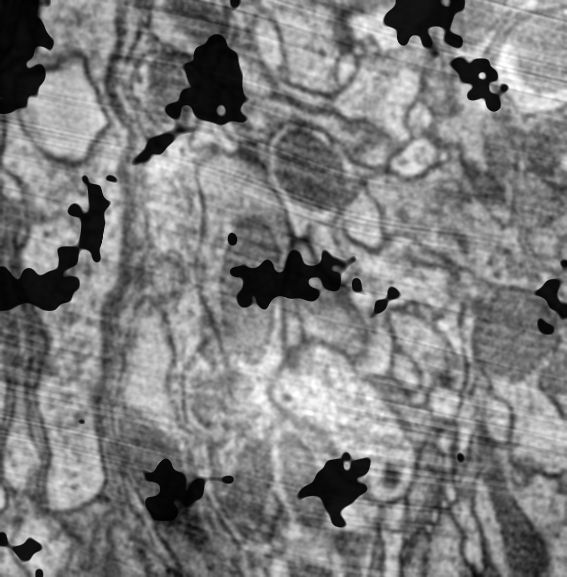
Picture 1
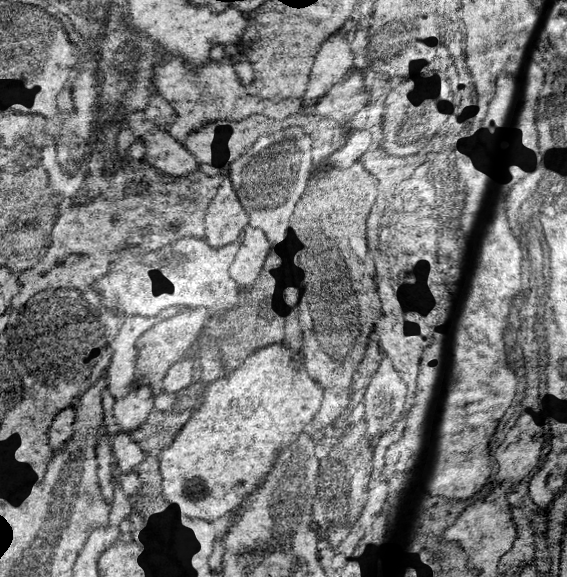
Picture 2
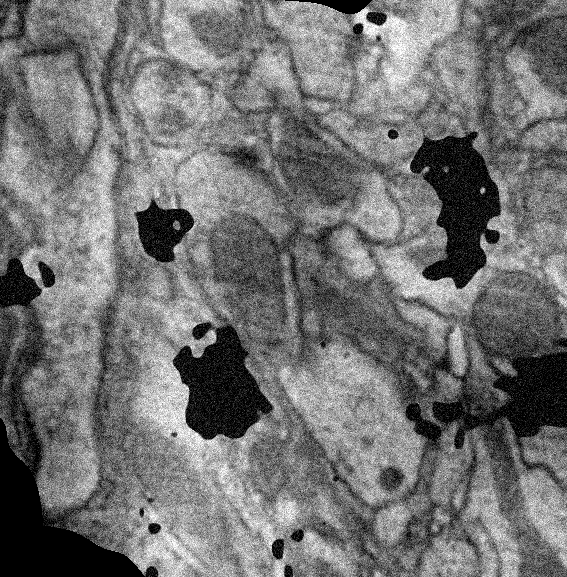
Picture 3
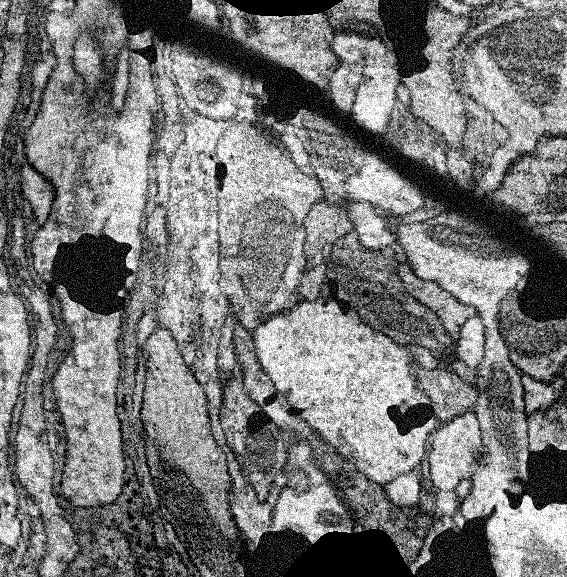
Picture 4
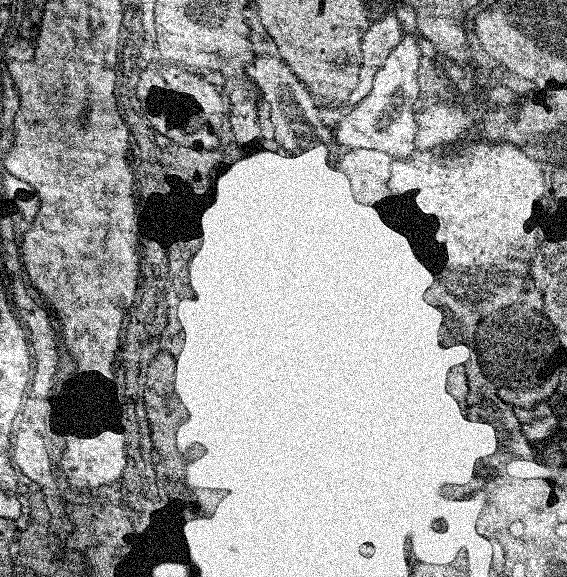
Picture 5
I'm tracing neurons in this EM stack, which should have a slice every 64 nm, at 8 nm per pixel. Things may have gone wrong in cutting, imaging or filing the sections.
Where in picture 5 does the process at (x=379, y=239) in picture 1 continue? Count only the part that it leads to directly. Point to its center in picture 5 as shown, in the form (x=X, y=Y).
(x=357, y=186)

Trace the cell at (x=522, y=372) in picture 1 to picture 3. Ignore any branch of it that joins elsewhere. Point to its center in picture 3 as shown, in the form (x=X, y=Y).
(x=513, y=318)

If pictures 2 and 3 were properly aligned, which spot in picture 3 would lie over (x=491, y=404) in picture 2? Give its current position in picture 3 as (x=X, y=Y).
(x=40, y=404)

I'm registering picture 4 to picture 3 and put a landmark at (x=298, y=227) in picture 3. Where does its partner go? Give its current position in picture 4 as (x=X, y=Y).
(x=317, y=203)

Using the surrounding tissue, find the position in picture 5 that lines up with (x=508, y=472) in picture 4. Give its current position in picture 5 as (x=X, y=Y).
(x=516, y=486)

